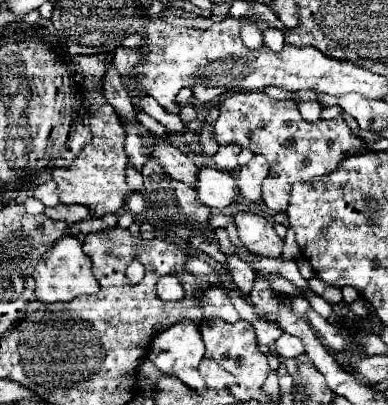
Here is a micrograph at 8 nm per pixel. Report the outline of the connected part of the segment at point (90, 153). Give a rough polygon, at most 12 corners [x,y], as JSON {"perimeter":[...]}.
{"perimeter":[[105,54],[85,56],[91,142],[65,172],[61,204],[93,218],[125,206],[125,128],[103,98]]}

